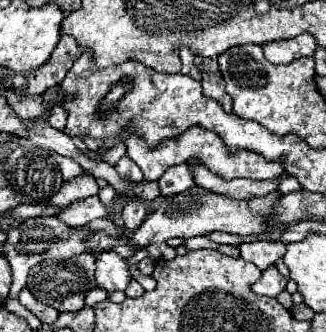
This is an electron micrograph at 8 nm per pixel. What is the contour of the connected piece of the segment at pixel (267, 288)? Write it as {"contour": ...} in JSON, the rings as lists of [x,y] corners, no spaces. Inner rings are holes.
{"contour":[[[276,266],[268,268],[262,272],[260,280],[254,282],[252,286],[252,292],[258,294],[258,296],[270,296],[270,298],[276,298],[284,288],[286,288],[286,280],[280,276],[280,272],[276,270]]]}

